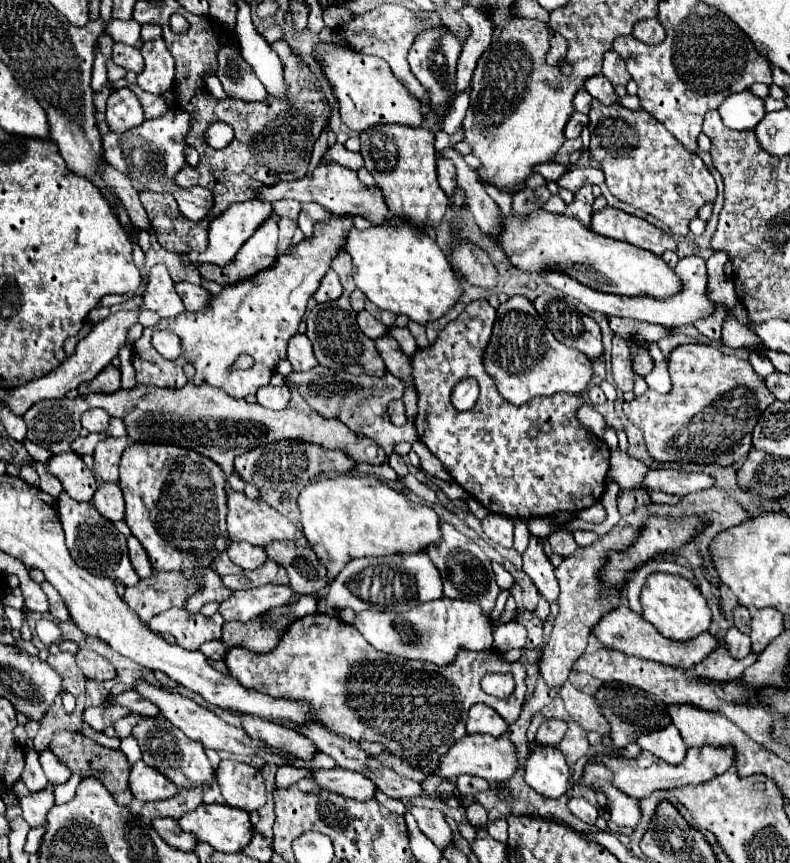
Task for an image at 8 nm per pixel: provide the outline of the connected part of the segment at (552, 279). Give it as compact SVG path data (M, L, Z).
M687 256L687 258L679 260L679 264L675 267L675 274L683 282L683 292L677 294L675 298L667 300L667 302L657 302L653 298L623 298L623 296L615 296L615 294L603 294L603 292L597 292L597 290L591 290L589 286L583 286L581 282L577 282L575 278L571 278L569 274L565 274L561 270L547 268L547 270L539 272L543 282L553 286L555 290L559 290L559 292L563 292L567 296L577 298L579 302L583 302L593 312L601 312L605 316L627 316L627 318L637 318L637 320L645 320L645 322L657 322L657 324L663 324L663 326L693 324L697 318L709 316L713 312L713 306L705 298L705 284L707 284L705 260L697 258L697 256Z

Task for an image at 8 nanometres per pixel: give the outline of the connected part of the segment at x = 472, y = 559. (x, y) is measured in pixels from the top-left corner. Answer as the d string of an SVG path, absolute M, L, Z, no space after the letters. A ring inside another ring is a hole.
M443 522L441 532L443 532L443 542L439 542L439 546L431 546L431 550L427 550L427 554L429 554L431 562L437 566L437 570L441 572L443 596L475 602L481 606L481 610L485 614L493 612L495 600L499 594L499 586L497 586L495 574L491 570L491 560L471 538L459 534L451 524Z

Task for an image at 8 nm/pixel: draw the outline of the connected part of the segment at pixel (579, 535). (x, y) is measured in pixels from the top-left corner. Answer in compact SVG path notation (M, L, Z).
M577 530L577 532L573 532L573 536L575 536L575 542L577 542L577 546L589 546L591 542L595 542L599 536L595 534L595 532L587 532L587 530Z

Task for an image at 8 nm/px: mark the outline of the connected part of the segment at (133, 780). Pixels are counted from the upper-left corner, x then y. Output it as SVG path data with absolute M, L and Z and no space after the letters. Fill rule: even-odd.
M143 760L135 762L129 776L129 788L133 796L141 802L155 802L155 800L167 800L177 794L177 786L171 786L163 774L159 774L155 768L147 766Z

